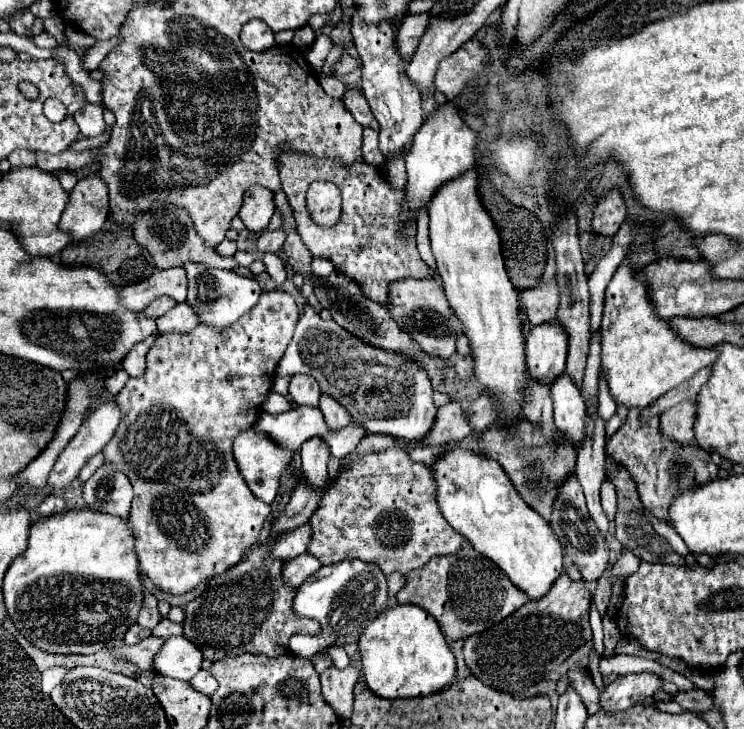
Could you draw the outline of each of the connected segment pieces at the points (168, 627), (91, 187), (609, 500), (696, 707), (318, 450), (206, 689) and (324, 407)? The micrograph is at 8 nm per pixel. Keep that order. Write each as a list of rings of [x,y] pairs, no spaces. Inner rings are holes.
[[[162,619],[162,621],[152,629],[152,635],[154,635],[154,637],[162,637],[162,639],[168,639],[168,637],[172,637],[172,635],[182,635],[182,625],[172,623],[170,619]]]
[[[88,175],[78,181],[74,191],[70,193],[70,201],[62,213],[58,229],[70,237],[70,241],[84,241],[84,237],[94,237],[108,217],[108,189],[104,181],[96,175]]]
[[[606,479],[602,483],[602,491],[600,491],[600,497],[602,497],[602,507],[604,507],[604,513],[610,517],[610,521],[614,519],[616,515],[616,491],[614,491],[614,485],[610,483],[609,479]]]
[[[702,689],[690,691],[690,693],[676,693],[672,697],[672,701],[676,701],[680,707],[684,707],[686,711],[692,711],[692,713],[702,713],[714,705],[712,695],[708,695]]]
[[[312,437],[302,445],[300,455],[302,455],[304,481],[308,481],[314,487],[322,487],[328,481],[328,471],[326,471],[326,461],[330,457],[328,445],[324,445],[320,437]]]
[[[204,669],[198,671],[198,673],[192,677],[190,685],[192,685],[196,691],[204,693],[204,695],[212,695],[212,693],[218,689],[218,681],[212,677],[212,673],[208,673],[208,671],[204,671]]]
[[[328,395],[320,397],[320,407],[318,409],[324,413],[328,429],[342,429],[346,423],[350,423],[350,415]]]

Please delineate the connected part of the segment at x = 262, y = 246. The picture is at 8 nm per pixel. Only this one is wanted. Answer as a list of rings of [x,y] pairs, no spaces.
[[[278,229],[278,231],[264,233],[264,235],[258,239],[256,247],[258,247],[258,251],[260,251],[262,255],[266,255],[266,253],[276,253],[278,247],[282,247],[282,243],[284,243],[284,231]]]

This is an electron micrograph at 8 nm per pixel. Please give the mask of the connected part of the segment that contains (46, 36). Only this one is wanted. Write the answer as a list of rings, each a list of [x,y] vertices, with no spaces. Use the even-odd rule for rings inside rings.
[[[40,33],[40,35],[36,35],[34,37],[34,43],[40,47],[40,49],[56,49],[58,47],[58,43],[56,43],[56,39],[50,35],[50,33]]]

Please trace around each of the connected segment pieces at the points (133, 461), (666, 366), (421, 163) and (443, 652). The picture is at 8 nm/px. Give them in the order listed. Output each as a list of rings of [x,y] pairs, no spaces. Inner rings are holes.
[[[270,291],[270,293],[262,293],[260,301],[248,311],[244,313],[244,317],[240,317],[240,321],[236,321],[226,333],[216,333],[212,327],[206,325],[198,325],[194,331],[186,333],[186,335],[178,335],[178,333],[168,333],[168,335],[160,335],[154,345],[148,349],[146,355],[146,373],[142,379],[128,379],[128,383],[124,385],[124,389],[120,391],[120,395],[116,397],[116,405],[122,413],[120,425],[114,433],[114,437],[108,441],[108,445],[104,447],[104,463],[114,463],[118,471],[122,471],[132,487],[134,487],[134,499],[132,499],[132,509],[130,509],[130,517],[128,517],[128,527],[132,525],[134,537],[136,537],[136,557],[140,563],[140,571],[150,577],[150,581],[164,593],[172,593],[172,595],[186,595],[190,591],[194,591],[200,583],[210,581],[214,575],[224,573],[226,569],[230,569],[232,565],[236,565],[240,561],[240,557],[246,553],[246,549],[256,543],[256,537],[266,521],[266,517],[270,515],[270,505],[256,499],[252,495],[252,491],[248,489],[246,481],[242,479],[242,475],[238,473],[234,455],[232,455],[232,439],[252,427],[252,423],[256,421],[258,413],[260,413],[260,403],[264,401],[266,393],[272,387],[272,379],[274,379],[274,367],[280,359],[280,355],[284,353],[284,349],[288,347],[294,327],[298,321],[298,307],[292,295],[284,293],[284,291]]]
[[[622,261],[616,269],[604,301],[604,319],[600,327],[602,363],[600,375],[608,383],[610,395],[618,407],[644,409],[676,385],[682,385],[696,371],[714,363],[716,353],[712,349],[694,349],[684,345],[668,331],[668,323],[658,319],[652,311],[652,303],[646,297],[646,285],[634,281],[634,269],[628,261]]]
[[[454,103],[436,109],[422,125],[422,129],[416,133],[412,147],[404,157],[408,183],[406,183],[406,201],[402,203],[400,209],[400,231],[406,229],[412,221],[418,221],[420,209],[428,209],[432,197],[438,193],[442,185],[446,185],[446,181],[462,177],[474,167],[476,133],[460,119],[458,109],[460,107]]]
[[[394,605],[384,609],[360,633],[358,649],[368,689],[384,699],[432,695],[450,685],[456,673],[456,659],[444,633],[434,617],[418,605]]]

